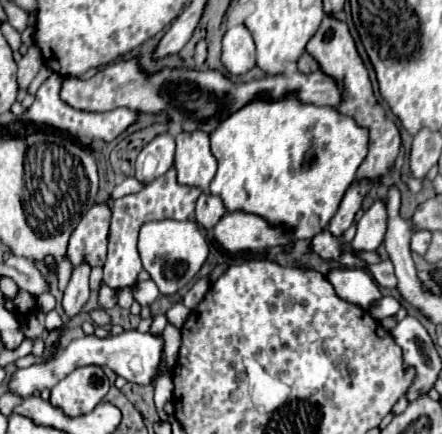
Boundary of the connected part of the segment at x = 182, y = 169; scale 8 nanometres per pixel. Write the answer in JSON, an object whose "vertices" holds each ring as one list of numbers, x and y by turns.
{"vertices":[[191,131,175,137,175,169,181,185,191,185,207,191,217,171,217,159,209,147,209,133]]}

